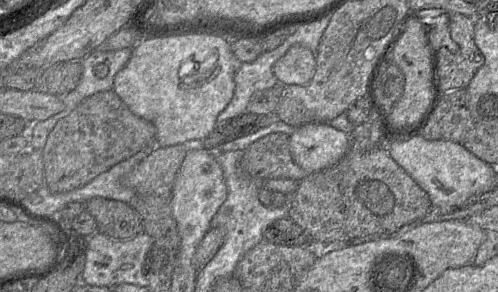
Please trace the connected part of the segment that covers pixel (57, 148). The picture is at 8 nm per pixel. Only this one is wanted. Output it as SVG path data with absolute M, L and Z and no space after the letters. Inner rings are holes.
M113 90L96 92L81 100L48 135L43 147L44 184L53 193L79 188L151 144L155 135L154 124L134 114Z

